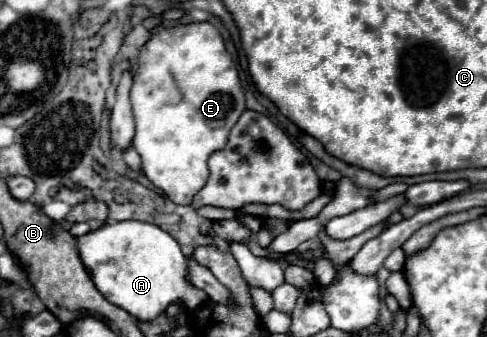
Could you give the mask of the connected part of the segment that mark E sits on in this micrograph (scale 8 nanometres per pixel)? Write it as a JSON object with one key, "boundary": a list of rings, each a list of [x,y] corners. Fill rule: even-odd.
{"boundary":[[[209,22],[179,24],[153,32],[137,56],[131,104],[135,116],[135,136],[131,144],[141,156],[145,176],[175,204],[191,204],[193,196],[209,178],[207,158],[225,148],[235,120],[239,120],[245,112],[245,96],[239,84],[239,74],[225,48],[221,32]]]}

